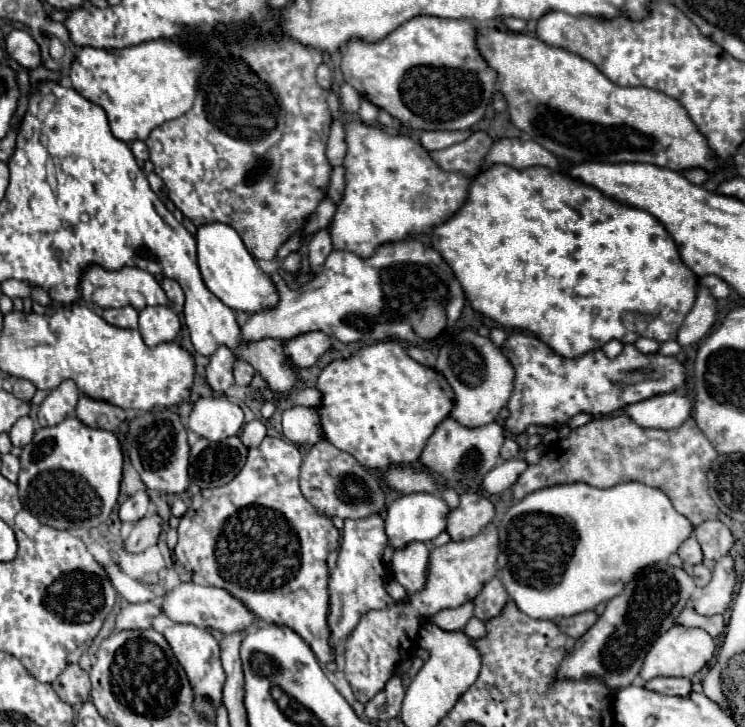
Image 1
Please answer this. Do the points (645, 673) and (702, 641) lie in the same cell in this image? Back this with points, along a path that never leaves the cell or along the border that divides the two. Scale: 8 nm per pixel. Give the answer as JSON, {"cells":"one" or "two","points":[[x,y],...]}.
{"cells":"one","points":[[675,655]]}

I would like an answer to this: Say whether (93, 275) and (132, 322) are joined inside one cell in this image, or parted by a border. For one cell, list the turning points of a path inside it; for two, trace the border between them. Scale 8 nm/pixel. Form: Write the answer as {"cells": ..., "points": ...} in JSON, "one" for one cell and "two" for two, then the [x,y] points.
{"cells":"two","points":[[100,310],[103,310],[104,308],[121,308],[122,306],[130,305],[134,308],[137,308],[139,311]]}

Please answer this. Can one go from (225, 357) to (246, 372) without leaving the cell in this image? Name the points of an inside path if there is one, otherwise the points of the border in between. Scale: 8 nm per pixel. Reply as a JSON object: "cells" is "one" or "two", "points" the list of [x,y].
{"cells":"two","points":[[235,386],[233,367],[239,359]]}

